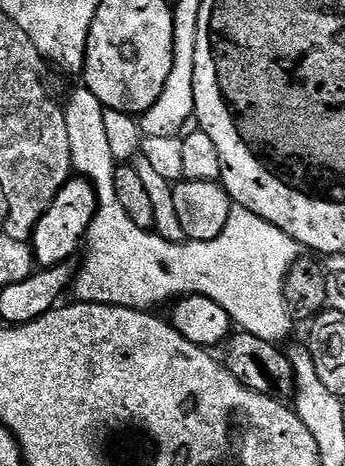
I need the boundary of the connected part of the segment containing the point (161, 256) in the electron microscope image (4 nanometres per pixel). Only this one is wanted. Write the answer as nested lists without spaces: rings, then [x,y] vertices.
[[[79,87],[70,97],[70,102],[65,102],[64,112],[68,139],[70,140],[70,163],[77,176],[85,177],[92,183],[98,196],[98,210],[92,219],[90,229],[86,233],[85,244],[90,245],[90,254],[86,262],[81,262],[78,275],[74,279],[72,293],[78,301],[91,301],[94,305],[122,305],[125,309],[149,310],[150,305],[173,303],[181,298],[189,297],[191,293],[212,299],[228,311],[231,322],[241,332],[251,333],[265,341],[282,343],[290,333],[292,318],[286,300],[284,299],[284,279],[300,256],[300,246],[293,241],[280,227],[260,219],[252,211],[242,205],[231,204],[228,223],[224,223],[224,231],[216,235],[216,239],[207,241],[169,241],[159,233],[149,229],[136,227],[132,219],[120,207],[120,199],[116,195],[116,175],[114,170],[116,162],[108,143],[107,128],[104,127],[106,109],[92,95],[90,90]]]

